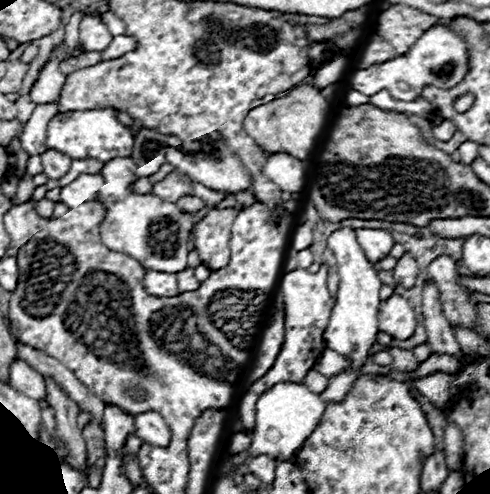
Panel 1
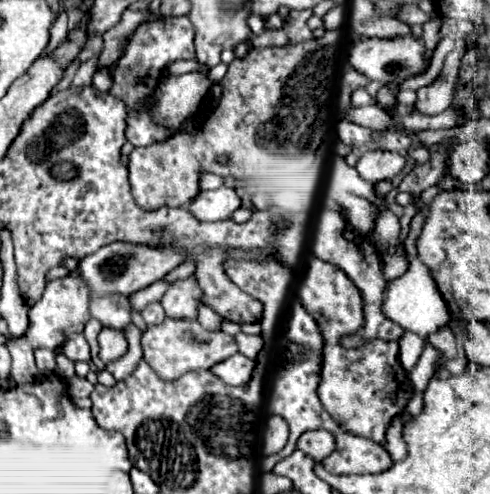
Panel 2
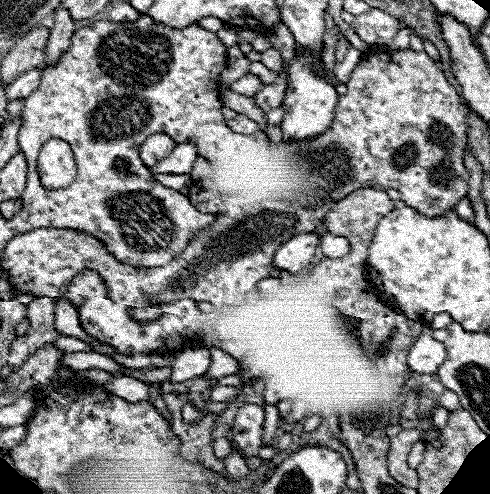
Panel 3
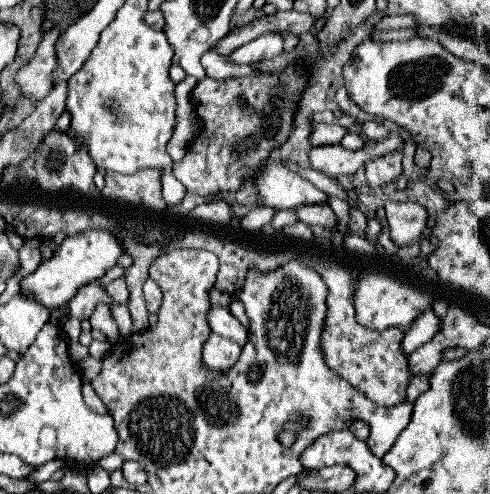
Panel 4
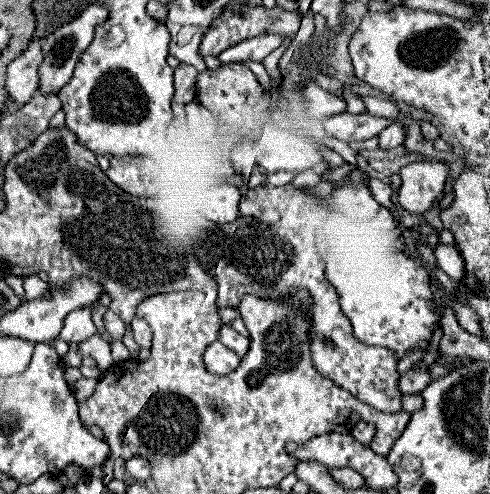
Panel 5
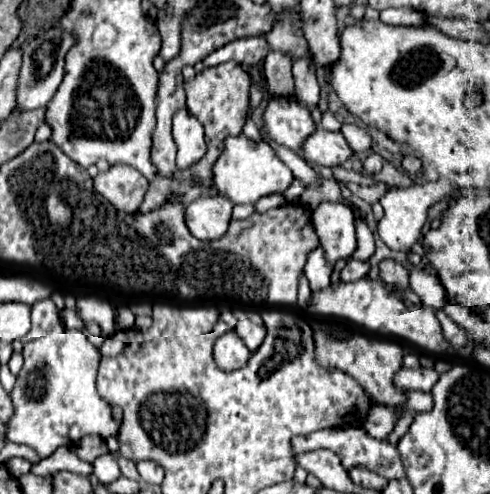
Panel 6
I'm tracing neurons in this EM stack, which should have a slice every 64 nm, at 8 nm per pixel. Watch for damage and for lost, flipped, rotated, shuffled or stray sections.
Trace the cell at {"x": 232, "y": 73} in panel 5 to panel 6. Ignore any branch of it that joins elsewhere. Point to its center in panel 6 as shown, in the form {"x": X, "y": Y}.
{"x": 220, "y": 97}

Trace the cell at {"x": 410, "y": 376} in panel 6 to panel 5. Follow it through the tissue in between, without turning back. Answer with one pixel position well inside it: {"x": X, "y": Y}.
{"x": 413, "y": 382}

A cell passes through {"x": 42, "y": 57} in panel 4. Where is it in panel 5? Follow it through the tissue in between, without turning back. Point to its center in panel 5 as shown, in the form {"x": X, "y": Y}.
{"x": 22, "y": 73}

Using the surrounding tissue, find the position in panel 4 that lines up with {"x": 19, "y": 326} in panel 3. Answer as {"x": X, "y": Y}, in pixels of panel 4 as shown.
{"x": 460, "y": 358}

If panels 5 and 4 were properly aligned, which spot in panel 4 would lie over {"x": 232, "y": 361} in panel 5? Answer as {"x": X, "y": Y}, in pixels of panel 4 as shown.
{"x": 233, "y": 354}

